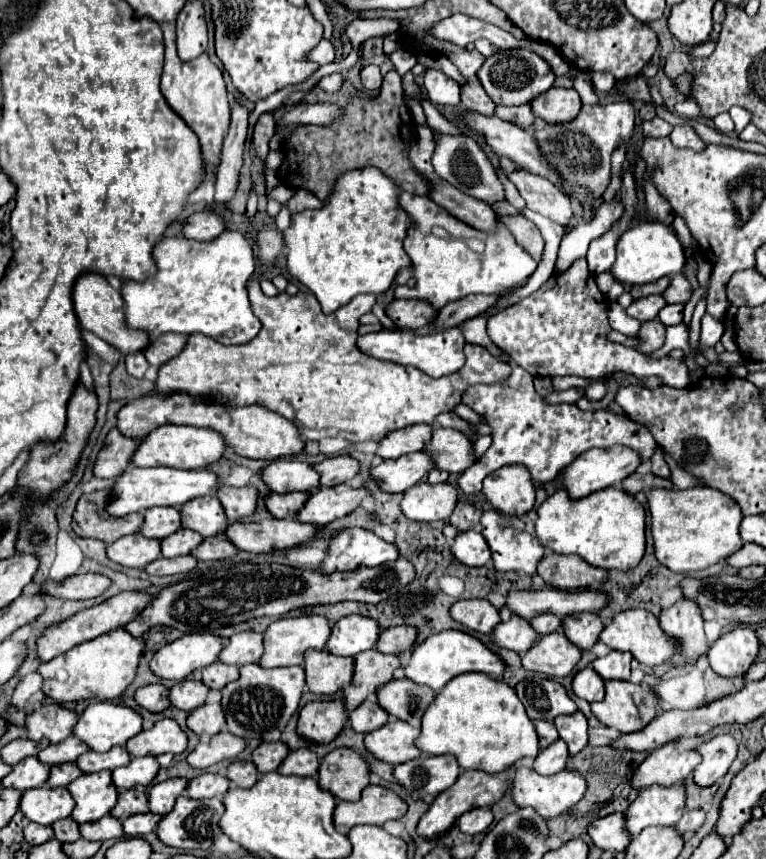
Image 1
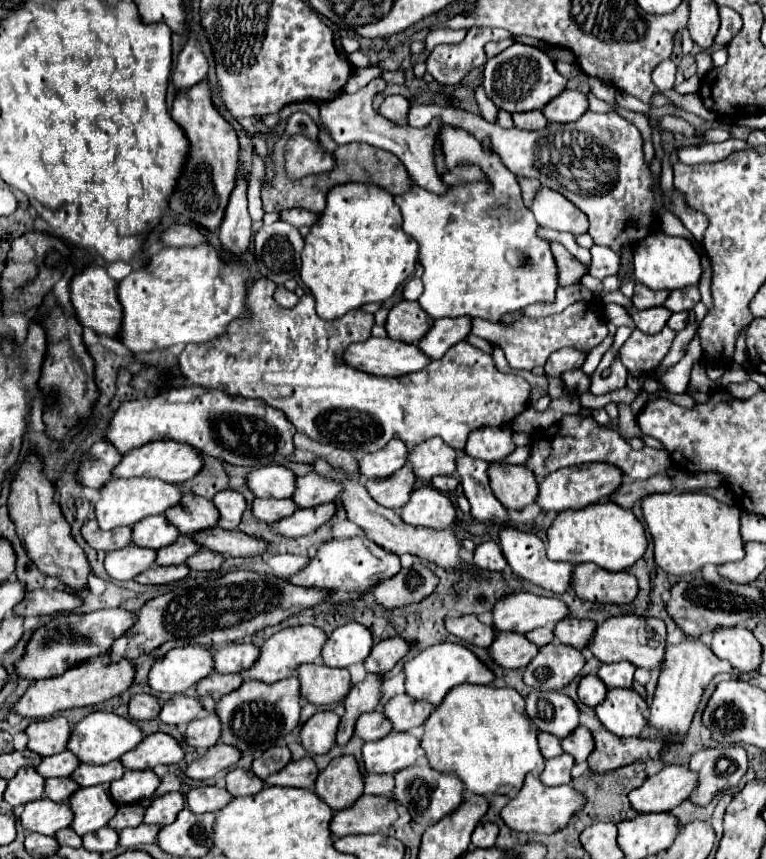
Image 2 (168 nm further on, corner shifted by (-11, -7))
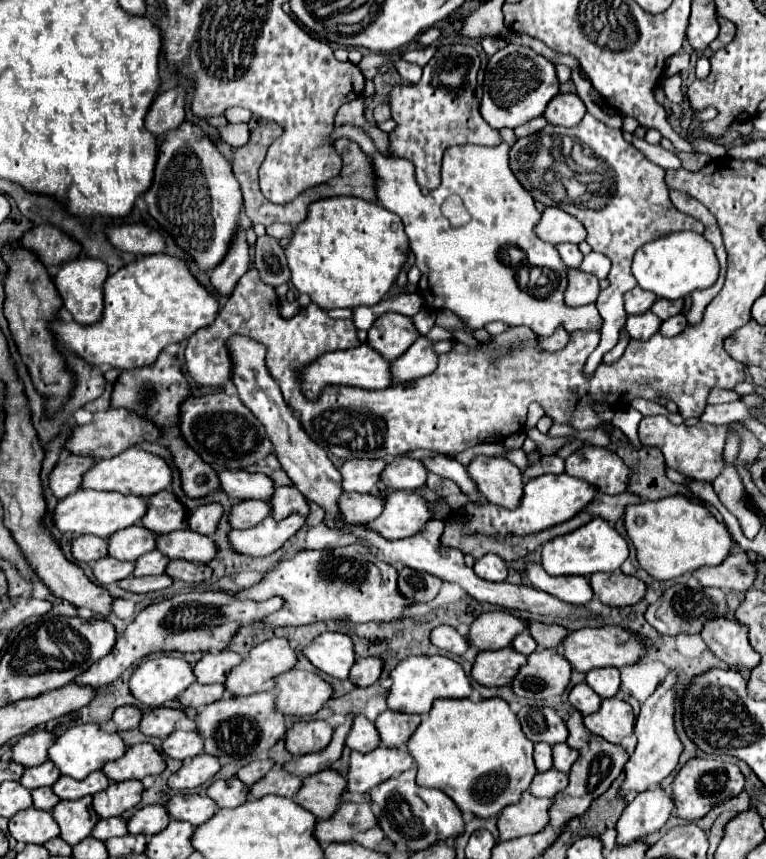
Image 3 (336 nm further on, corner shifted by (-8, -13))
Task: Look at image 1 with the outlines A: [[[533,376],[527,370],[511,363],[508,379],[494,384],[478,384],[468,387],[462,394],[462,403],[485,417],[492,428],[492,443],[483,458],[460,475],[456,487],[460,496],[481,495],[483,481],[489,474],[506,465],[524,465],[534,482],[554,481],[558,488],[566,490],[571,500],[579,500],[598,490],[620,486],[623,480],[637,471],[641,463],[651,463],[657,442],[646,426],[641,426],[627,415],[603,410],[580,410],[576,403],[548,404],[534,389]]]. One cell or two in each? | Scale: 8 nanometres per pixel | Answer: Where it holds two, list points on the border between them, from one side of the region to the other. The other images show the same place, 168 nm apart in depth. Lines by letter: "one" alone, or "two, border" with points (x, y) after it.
A: two, border (641, 462), (638, 455), (626, 445), (593, 447), (580, 453), (553, 480)

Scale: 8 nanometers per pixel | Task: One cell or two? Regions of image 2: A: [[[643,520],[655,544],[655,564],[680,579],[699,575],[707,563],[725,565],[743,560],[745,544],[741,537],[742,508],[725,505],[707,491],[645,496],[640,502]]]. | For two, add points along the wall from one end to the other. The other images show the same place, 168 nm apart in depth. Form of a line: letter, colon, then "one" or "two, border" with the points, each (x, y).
A: one

